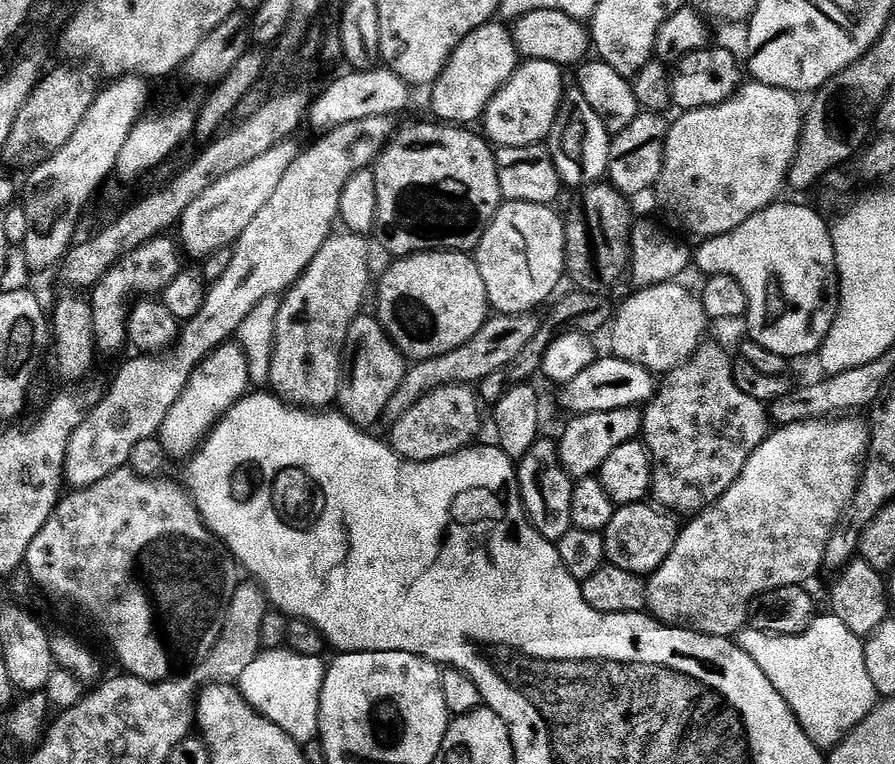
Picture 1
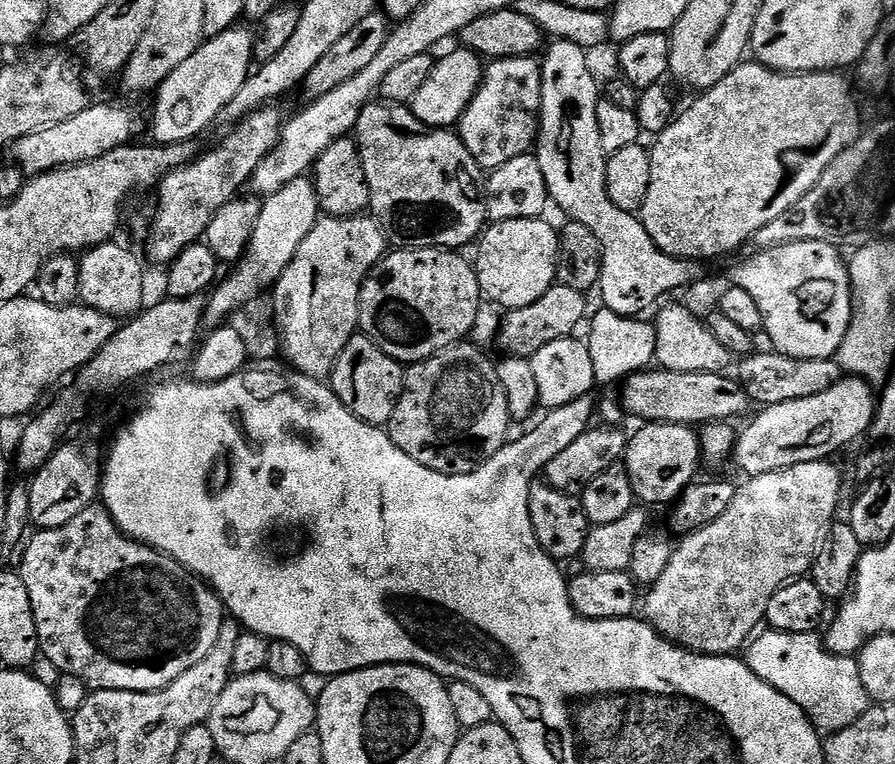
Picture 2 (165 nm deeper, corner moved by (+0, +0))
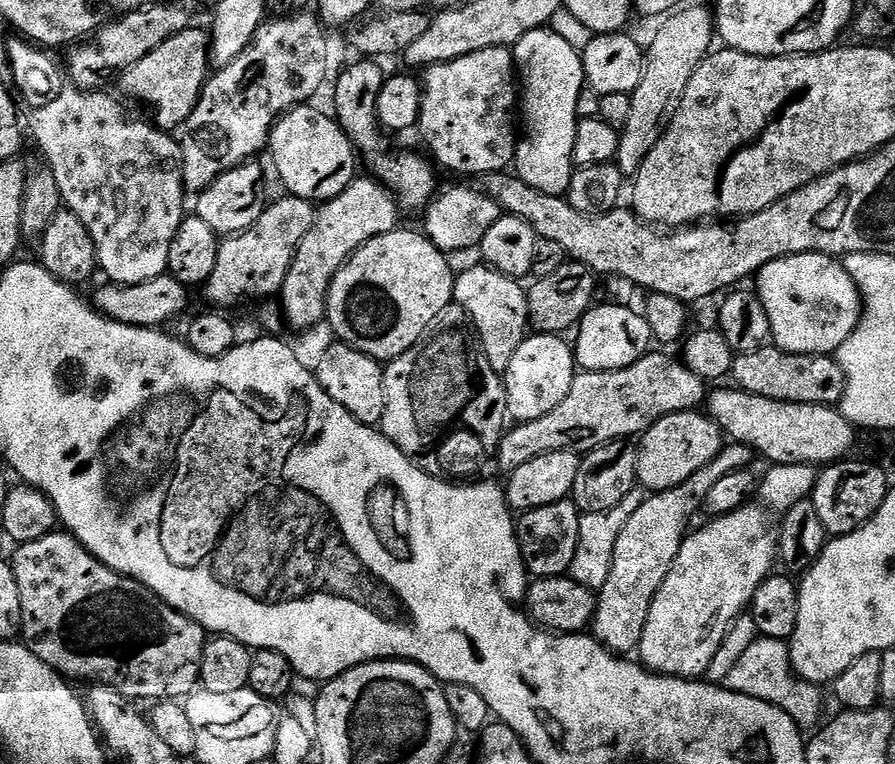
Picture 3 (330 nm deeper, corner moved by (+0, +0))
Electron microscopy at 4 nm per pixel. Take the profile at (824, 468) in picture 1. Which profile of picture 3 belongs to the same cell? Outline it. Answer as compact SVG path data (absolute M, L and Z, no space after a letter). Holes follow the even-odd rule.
M745 506L725 516L709 519L705 528L685 535L678 558L674 558L674 566L670 566L670 574L666 574L666 582L662 582L650 606L646 630L642 630L638 656L648 671L658 672L661 676L703 677L732 625L745 615L758 586L762 586L767 576L773 575L775 568L772 567L778 564L778 540L773 529L772 532L768 529L769 513L763 507L752 507Z

